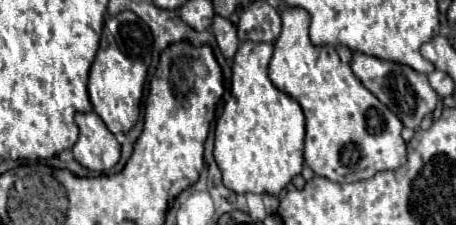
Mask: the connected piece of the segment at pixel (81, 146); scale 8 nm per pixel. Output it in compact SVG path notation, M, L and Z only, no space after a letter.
M77 113L75 123L79 127L79 139L73 147L75 159L91 171L109 171L121 157L121 145L115 135L105 127L97 113Z

